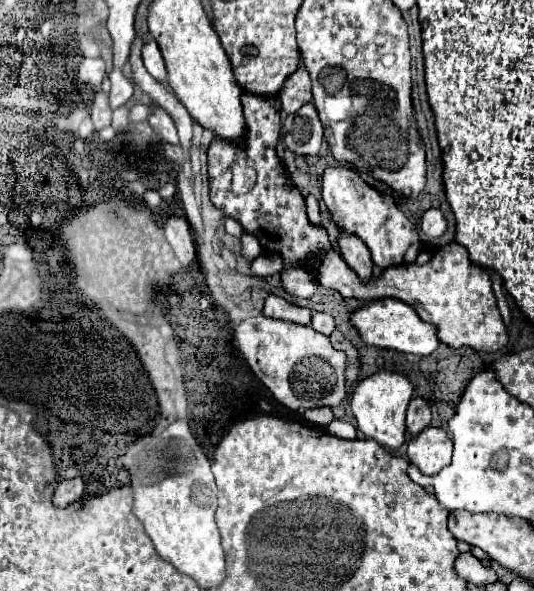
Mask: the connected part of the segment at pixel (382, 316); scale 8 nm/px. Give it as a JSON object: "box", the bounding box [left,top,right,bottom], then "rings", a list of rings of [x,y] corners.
{"box":[352,299,440,355],"rings":[[[378,299],[362,309],[354,311],[352,315],[352,325],[360,331],[364,343],[374,345],[378,349],[394,349],[402,353],[414,353],[414,355],[432,355],[440,339],[436,335],[436,327],[432,323],[424,323],[408,303],[402,303],[398,299]]]}

